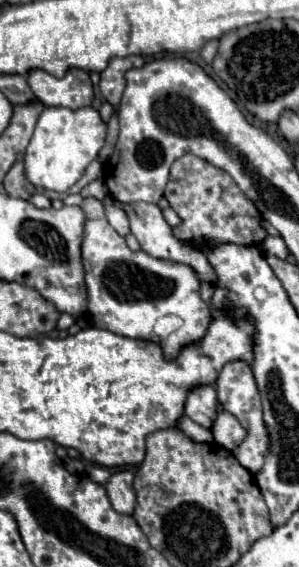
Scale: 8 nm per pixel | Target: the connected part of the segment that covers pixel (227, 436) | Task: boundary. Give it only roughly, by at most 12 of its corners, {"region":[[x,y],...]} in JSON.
{"region":[[228,411],[216,413],[210,433],[232,451],[244,439],[244,429]]}

